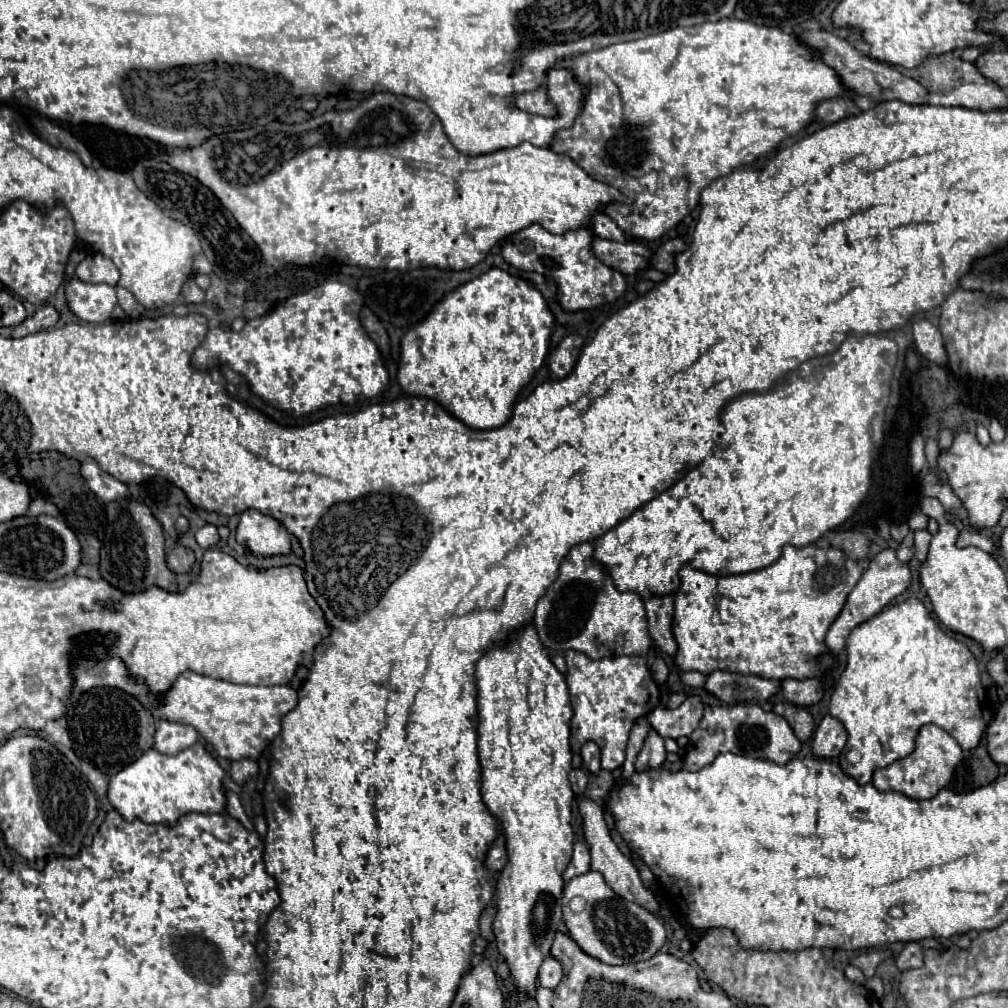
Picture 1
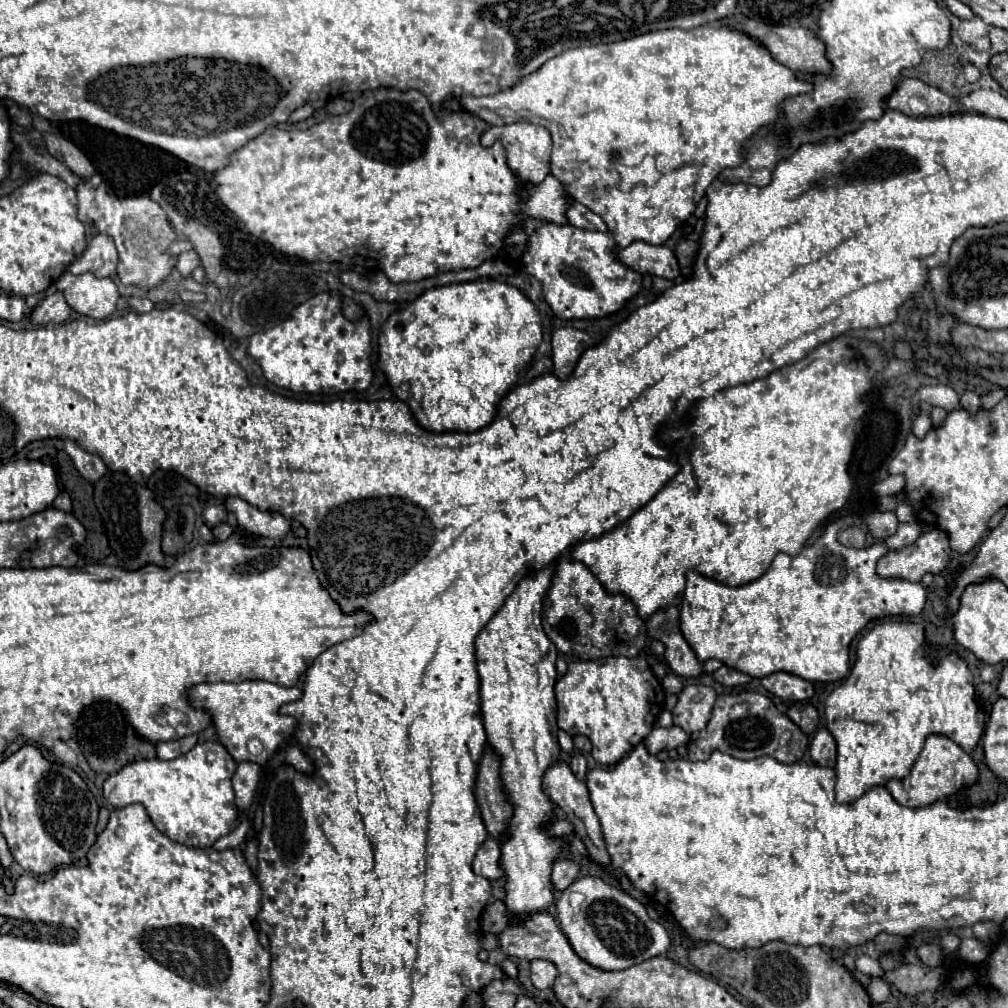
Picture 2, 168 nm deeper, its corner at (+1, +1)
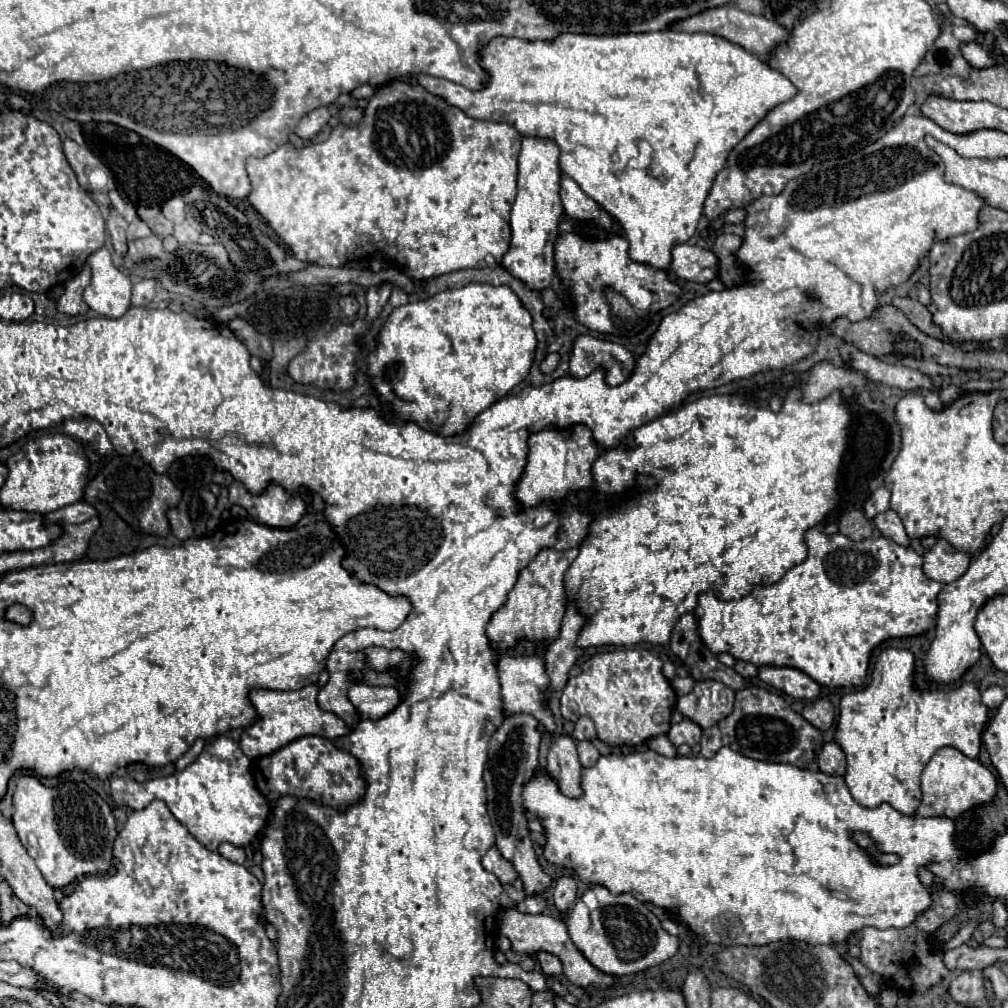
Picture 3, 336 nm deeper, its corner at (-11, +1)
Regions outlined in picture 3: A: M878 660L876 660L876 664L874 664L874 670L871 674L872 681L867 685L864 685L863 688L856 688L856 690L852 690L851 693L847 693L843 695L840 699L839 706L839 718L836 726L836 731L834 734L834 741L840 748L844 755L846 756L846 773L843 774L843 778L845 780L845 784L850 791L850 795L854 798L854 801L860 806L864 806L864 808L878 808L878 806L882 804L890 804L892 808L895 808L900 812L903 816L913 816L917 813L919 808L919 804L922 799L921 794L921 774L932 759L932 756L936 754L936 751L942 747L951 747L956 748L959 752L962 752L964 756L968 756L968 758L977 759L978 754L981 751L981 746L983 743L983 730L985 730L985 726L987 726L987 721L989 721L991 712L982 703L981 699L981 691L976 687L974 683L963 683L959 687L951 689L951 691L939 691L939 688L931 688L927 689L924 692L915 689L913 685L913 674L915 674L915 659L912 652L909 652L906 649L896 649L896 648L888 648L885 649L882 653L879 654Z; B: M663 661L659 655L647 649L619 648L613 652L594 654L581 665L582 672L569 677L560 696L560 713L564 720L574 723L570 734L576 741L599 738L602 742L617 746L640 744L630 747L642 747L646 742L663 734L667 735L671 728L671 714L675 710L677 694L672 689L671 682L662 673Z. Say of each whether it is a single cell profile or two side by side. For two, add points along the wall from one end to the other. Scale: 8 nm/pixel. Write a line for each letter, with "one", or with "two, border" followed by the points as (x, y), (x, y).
A: one
B: two, border (575, 723), (582, 715), (586, 715), (591, 720), (597, 737)

